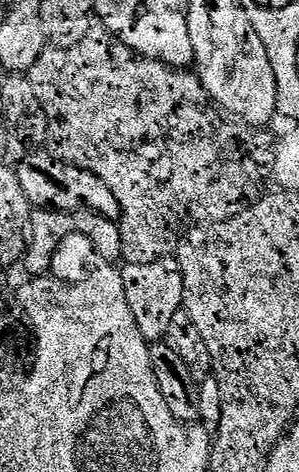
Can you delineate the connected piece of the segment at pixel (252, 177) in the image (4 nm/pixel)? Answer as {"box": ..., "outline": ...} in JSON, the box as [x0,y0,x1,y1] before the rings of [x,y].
{"box":[29,26,265,264],"outline":[[[99,26],[96,29],[96,32],[85,33],[84,31],[78,37],[76,44],[70,45],[68,48],[44,47],[42,54],[37,58],[37,62],[31,67],[29,79],[37,94],[37,102],[41,102],[41,110],[45,110],[45,118],[47,119],[46,147],[49,149],[50,155],[61,162],[97,174],[97,178],[101,178],[101,182],[105,182],[105,186],[109,186],[109,190],[113,190],[113,198],[117,198],[119,203],[120,217],[117,223],[121,236],[122,259],[129,264],[153,262],[168,255],[178,245],[181,233],[184,231],[183,223],[186,220],[191,226],[218,224],[219,221],[227,220],[243,211],[248,202],[254,201],[260,195],[261,189],[259,187],[263,184],[265,168],[264,165],[263,168],[259,165],[258,154],[251,152],[251,136],[249,134],[251,132],[242,123],[232,122],[212,103],[194,71],[170,68],[168,64],[139,56],[129,46],[122,44],[117,37],[112,36],[106,28]]]}

